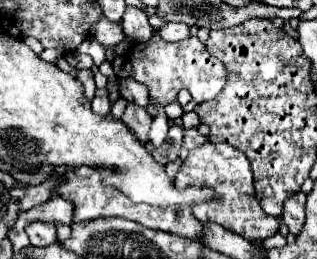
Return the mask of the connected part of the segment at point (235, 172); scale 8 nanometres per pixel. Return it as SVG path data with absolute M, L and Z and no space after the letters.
M206 142L204 146L192 150L192 154L182 162L182 168L178 170L174 184L178 190L196 186L196 188L212 188L216 192L216 198L190 206L194 218L198 218L202 224L216 222L250 240L264 240L268 238L264 234L276 234L280 230L280 218L266 214L258 204L248 158L228 144Z

